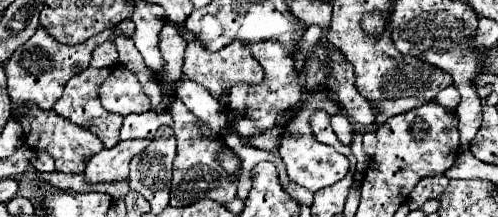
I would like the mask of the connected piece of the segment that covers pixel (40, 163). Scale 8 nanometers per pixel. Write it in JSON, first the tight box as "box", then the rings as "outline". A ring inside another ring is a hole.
{"box":[32,150,55,172],"outline":[[[34,150],[34,164],[32,164],[36,170],[40,170],[40,172],[54,172],[55,171],[55,163],[46,152],[38,152],[38,150]]]}

